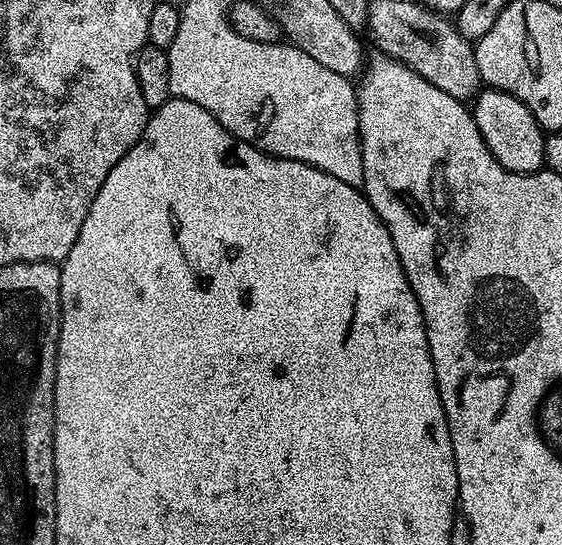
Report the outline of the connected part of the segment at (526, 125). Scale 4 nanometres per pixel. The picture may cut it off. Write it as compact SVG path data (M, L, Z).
M485 89L472 100L471 110L475 125L479 125L479 133L483 141L487 141L487 149L508 171L530 175L532 171L542 170L546 166L545 140L546 132L535 121L531 109L519 101L519 97L511 97L506 91Z

